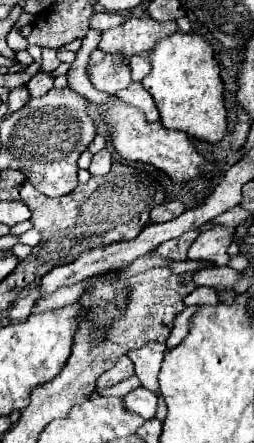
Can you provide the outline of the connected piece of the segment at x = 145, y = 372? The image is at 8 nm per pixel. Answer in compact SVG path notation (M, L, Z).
M149 342L127 354L131 358L131 362L135 364L135 374L141 380L141 386L153 390L155 394L159 394L157 374L161 370L163 354L165 354L165 344L159 344L159 342Z

